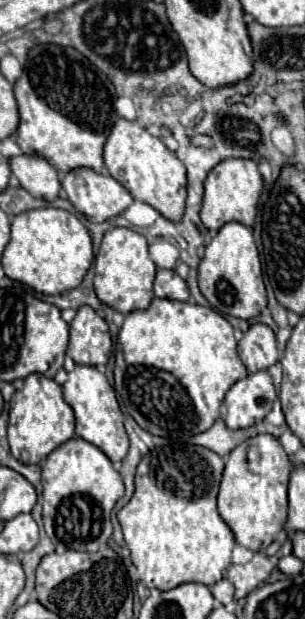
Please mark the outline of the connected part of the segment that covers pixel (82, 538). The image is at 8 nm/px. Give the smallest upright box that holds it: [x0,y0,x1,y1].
[42,437,124,551]

